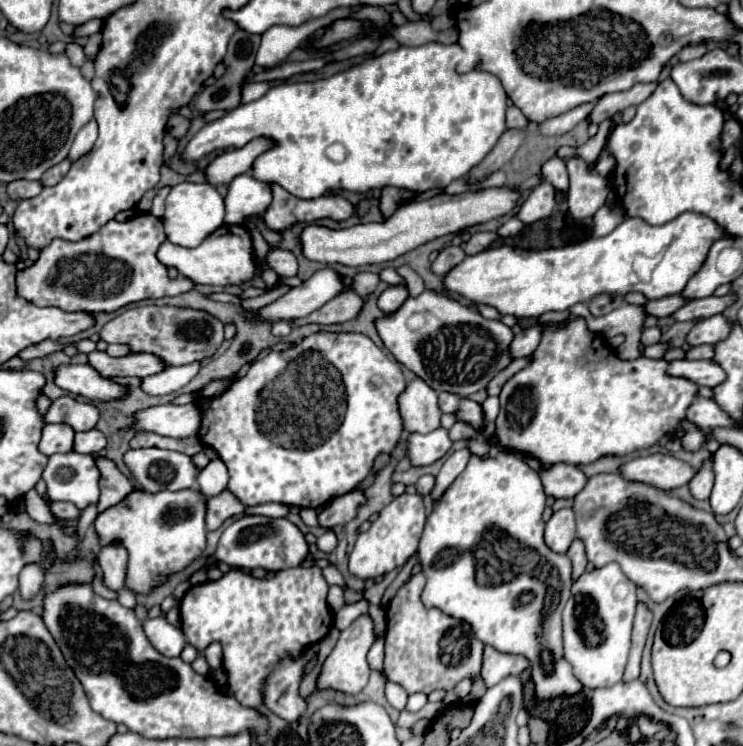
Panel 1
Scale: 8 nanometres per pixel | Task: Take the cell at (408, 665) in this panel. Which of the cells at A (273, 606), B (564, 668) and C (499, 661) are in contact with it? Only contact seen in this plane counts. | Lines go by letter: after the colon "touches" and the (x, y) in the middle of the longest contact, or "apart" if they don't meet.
A: apart
B: touches (471, 629)
C: touches (481, 658)

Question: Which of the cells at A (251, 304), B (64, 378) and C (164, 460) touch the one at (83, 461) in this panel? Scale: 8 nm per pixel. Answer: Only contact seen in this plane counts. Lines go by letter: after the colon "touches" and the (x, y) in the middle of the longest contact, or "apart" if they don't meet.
A: apart
B: apart
C: apart

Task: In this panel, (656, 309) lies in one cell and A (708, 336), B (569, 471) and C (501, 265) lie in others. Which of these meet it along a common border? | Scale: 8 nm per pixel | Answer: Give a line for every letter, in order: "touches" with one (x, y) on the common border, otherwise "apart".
A: apart
B: apart
C: touches (664, 296)

